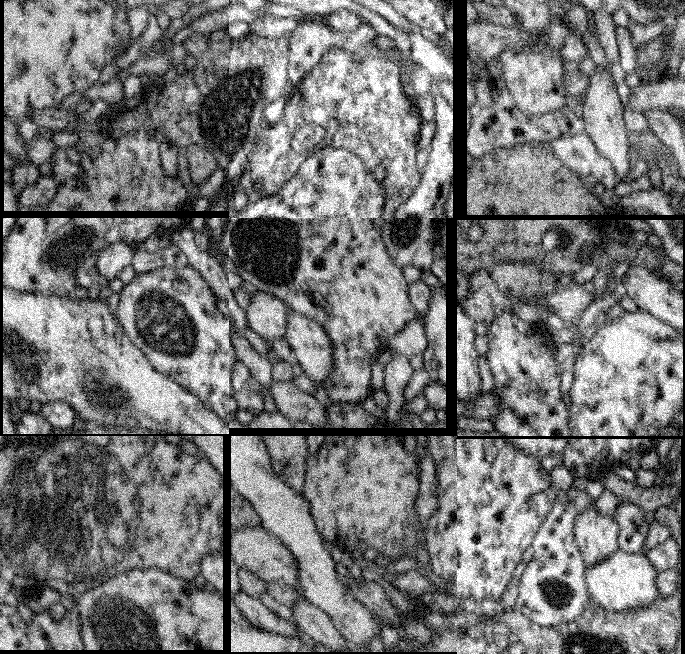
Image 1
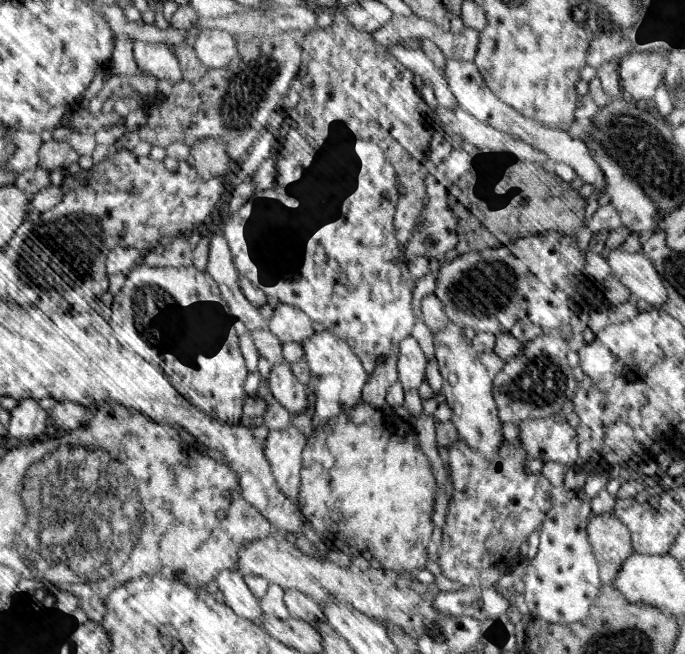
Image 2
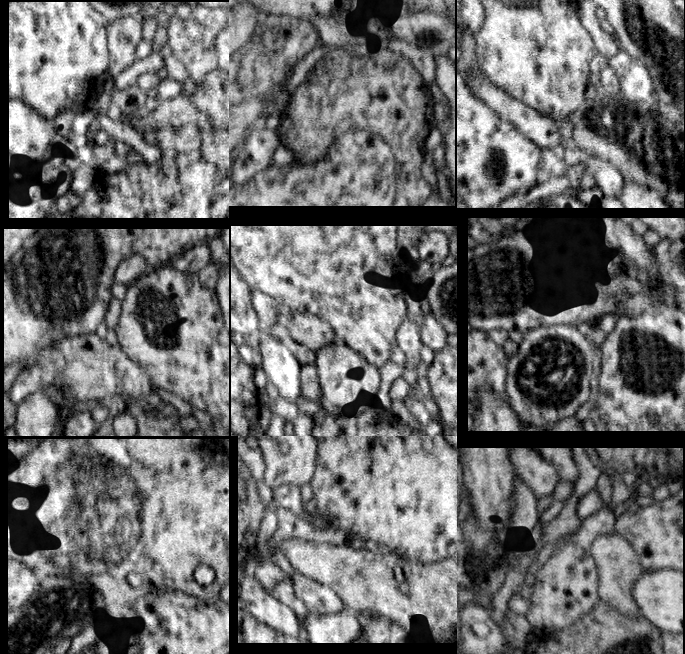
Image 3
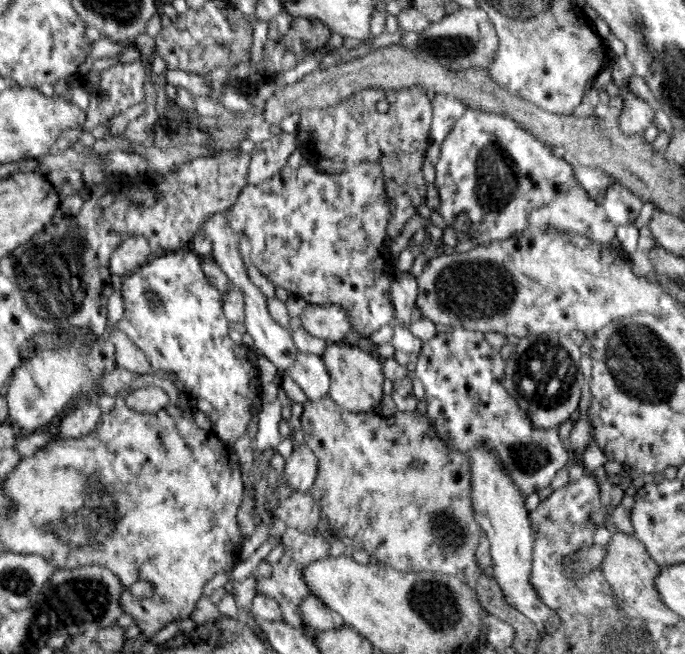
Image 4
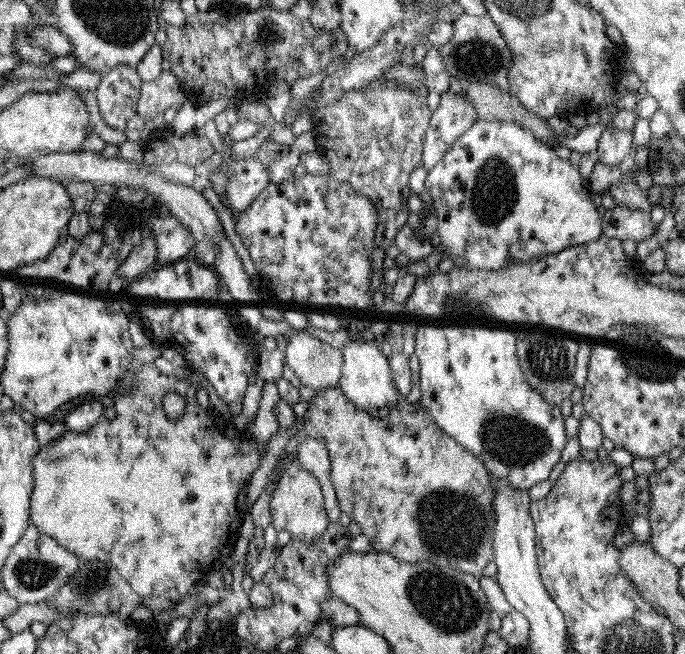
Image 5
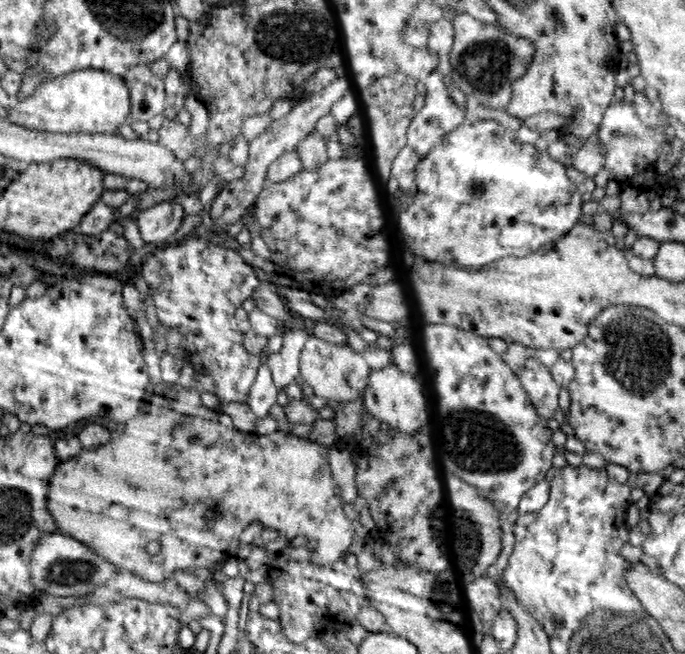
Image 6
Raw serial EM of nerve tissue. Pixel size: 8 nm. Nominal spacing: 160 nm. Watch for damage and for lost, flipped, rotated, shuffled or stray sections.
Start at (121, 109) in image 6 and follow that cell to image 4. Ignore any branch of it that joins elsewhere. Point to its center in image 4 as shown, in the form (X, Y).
(16, 125)

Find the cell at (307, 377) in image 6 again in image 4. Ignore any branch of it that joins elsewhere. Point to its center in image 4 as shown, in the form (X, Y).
(310, 373)

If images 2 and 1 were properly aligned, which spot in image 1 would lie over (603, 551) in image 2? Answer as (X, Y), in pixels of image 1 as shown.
(598, 553)

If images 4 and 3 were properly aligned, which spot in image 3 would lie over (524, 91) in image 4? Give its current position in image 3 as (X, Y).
(522, 80)

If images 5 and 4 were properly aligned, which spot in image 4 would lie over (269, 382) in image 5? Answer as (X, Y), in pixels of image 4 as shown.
(267, 395)

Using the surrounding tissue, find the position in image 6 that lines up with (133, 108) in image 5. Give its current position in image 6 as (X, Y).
(144, 96)

